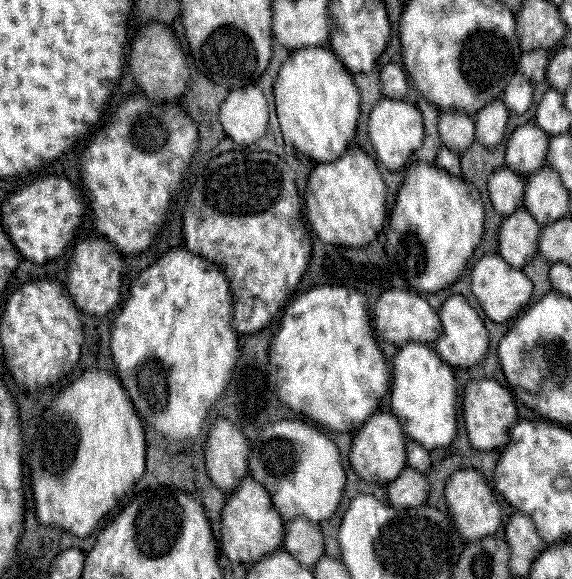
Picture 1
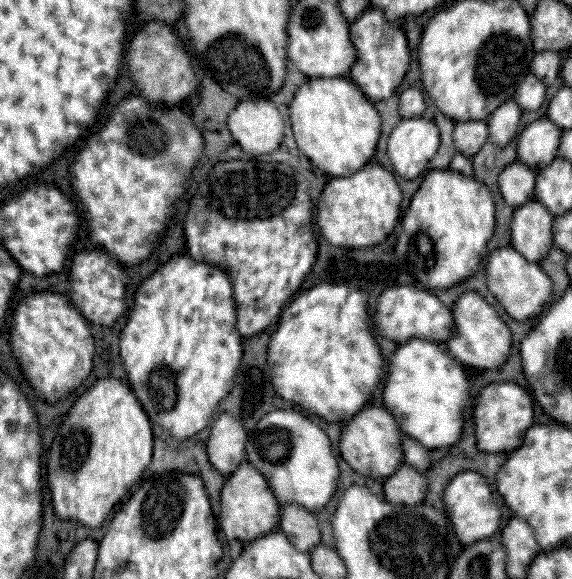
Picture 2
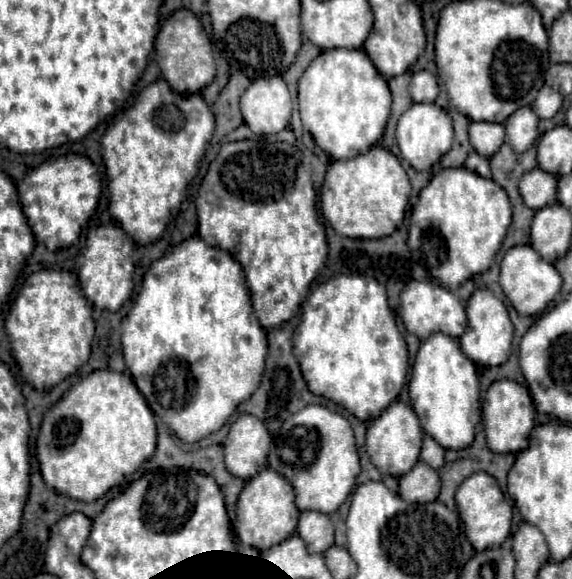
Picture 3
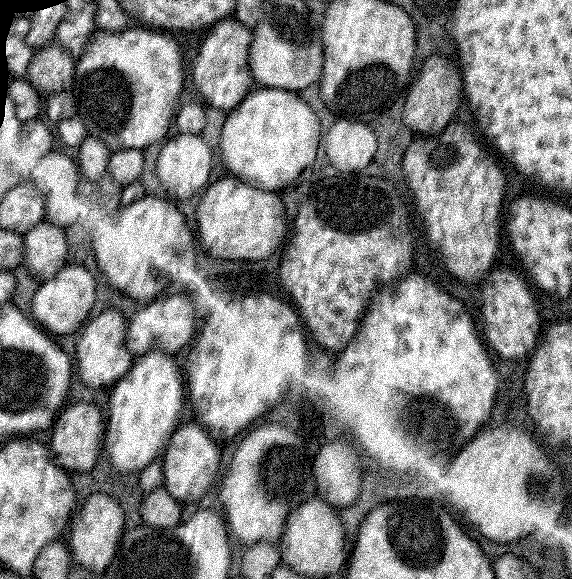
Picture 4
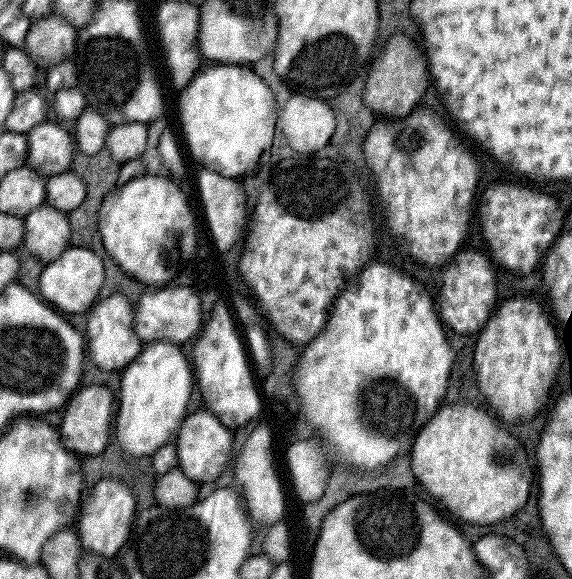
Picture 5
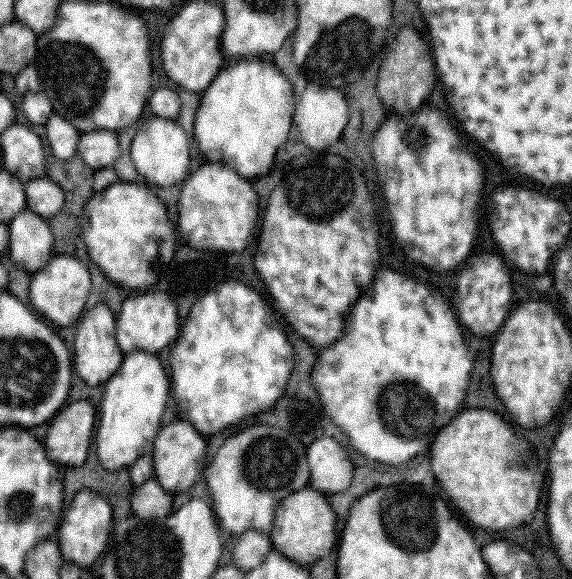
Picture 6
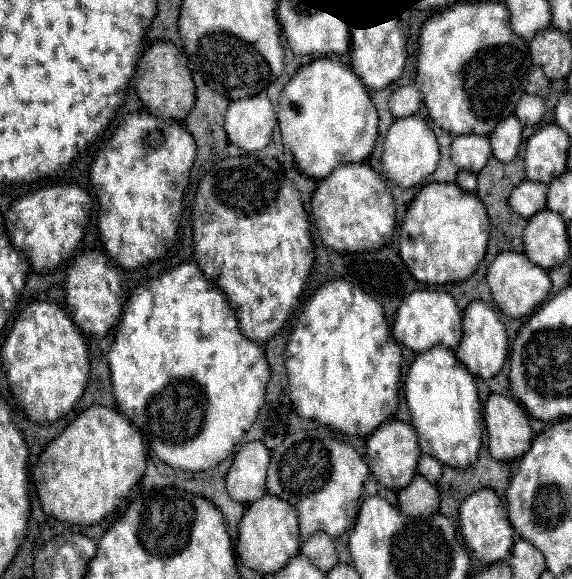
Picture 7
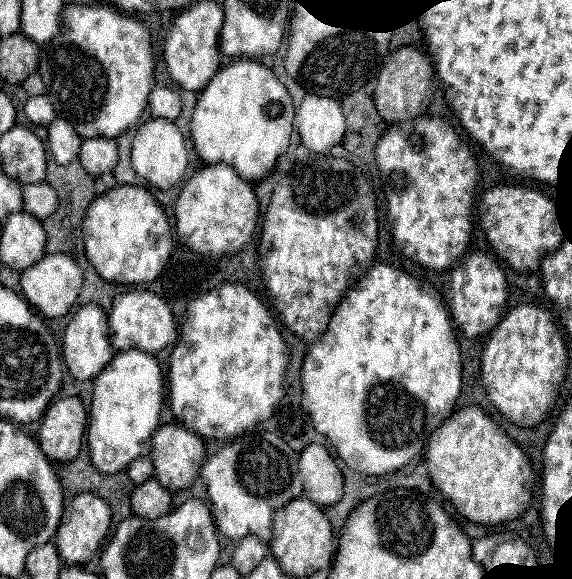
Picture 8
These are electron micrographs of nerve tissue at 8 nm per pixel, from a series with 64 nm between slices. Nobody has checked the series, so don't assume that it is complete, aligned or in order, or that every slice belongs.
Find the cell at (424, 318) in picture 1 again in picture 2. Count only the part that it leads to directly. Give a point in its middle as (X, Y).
(406, 313)

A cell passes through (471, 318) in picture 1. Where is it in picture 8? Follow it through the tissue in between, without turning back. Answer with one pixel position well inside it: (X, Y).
(86, 350)

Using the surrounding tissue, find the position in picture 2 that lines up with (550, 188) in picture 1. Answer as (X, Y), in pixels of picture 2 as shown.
(561, 178)

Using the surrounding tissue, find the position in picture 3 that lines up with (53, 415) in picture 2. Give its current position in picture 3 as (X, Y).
(40, 396)

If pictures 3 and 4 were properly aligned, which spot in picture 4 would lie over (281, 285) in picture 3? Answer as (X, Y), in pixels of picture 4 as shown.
(327, 308)

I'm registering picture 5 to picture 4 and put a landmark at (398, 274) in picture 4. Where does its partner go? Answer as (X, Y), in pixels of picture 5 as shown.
(362, 261)

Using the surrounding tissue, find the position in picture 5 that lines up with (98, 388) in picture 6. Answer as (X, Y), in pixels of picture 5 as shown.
(112, 376)

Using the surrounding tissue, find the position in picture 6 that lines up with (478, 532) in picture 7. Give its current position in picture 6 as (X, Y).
(90, 536)

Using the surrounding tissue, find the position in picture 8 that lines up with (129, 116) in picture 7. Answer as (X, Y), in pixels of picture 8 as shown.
(442, 116)

